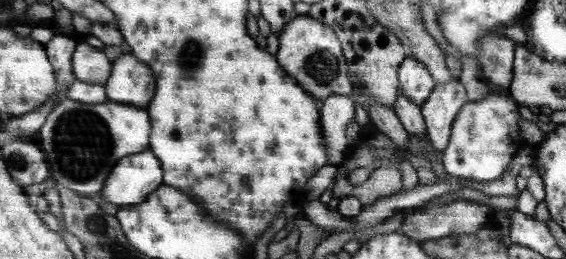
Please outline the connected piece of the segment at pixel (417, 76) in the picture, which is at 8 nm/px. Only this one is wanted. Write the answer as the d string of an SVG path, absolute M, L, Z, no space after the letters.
M407 56L398 67L399 90L419 107L426 102L437 86L427 67Z

